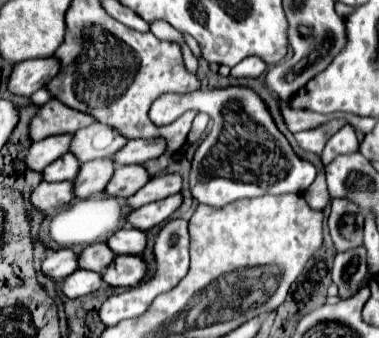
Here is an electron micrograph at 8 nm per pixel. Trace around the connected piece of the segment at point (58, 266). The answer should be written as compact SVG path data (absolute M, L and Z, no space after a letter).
M62 248L62 250L48 252L46 258L42 260L42 272L46 276L54 278L54 280L66 278L66 276L70 276L78 268L76 258L78 258L78 254L72 252L70 248Z

